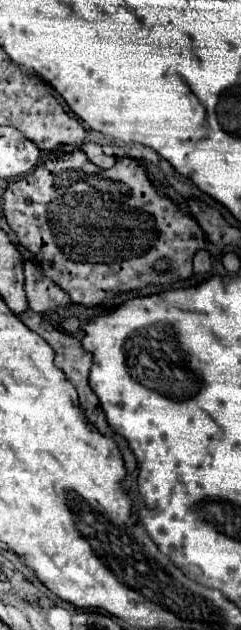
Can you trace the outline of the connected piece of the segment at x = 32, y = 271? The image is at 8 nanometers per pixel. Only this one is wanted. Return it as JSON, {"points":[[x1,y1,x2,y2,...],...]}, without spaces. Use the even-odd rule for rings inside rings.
{"points":[[24,260,24,290,26,290,26,298,28,298,28,306,34,312,48,312,56,306,68,306,70,298,66,296,64,290,60,290,56,284,52,284,52,280,48,280,42,274,42,268,32,264,30,260]]}

